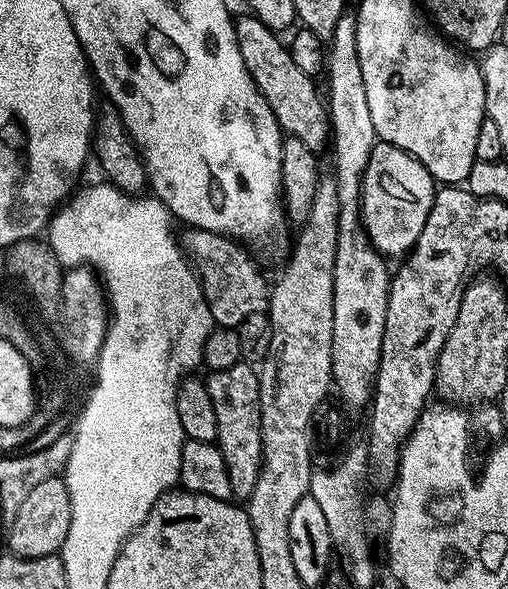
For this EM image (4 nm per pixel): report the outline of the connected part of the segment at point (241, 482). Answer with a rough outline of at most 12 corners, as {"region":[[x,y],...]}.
{"region":[[240,362],[204,383],[230,494],[262,473],[260,376]]}

